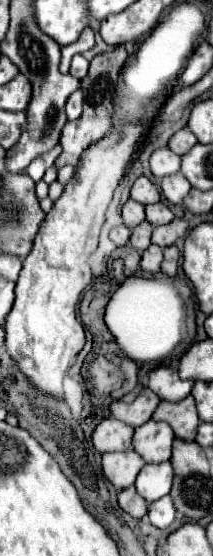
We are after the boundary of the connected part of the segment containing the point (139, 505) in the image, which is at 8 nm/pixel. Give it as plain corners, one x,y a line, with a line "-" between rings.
133,486
119,492
119,506
133,518
143,518
147,514
147,502
135,492

